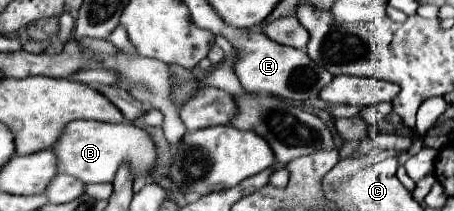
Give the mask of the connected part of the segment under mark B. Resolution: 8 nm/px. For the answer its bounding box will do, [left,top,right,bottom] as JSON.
[53,120,155,182]

